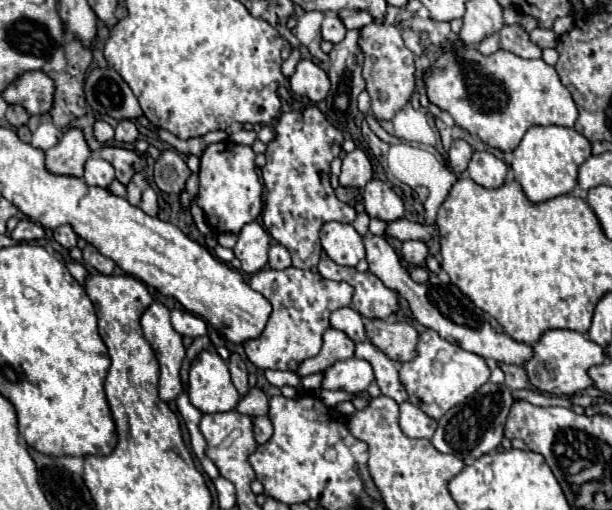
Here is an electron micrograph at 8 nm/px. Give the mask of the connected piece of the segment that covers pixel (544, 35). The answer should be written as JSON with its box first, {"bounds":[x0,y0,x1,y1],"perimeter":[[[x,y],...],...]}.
{"bounds":[531,28,557,48],"perimeter":[[[535,28],[531,32],[531,40],[541,48],[555,48],[557,46],[557,34],[551,28]]]}

